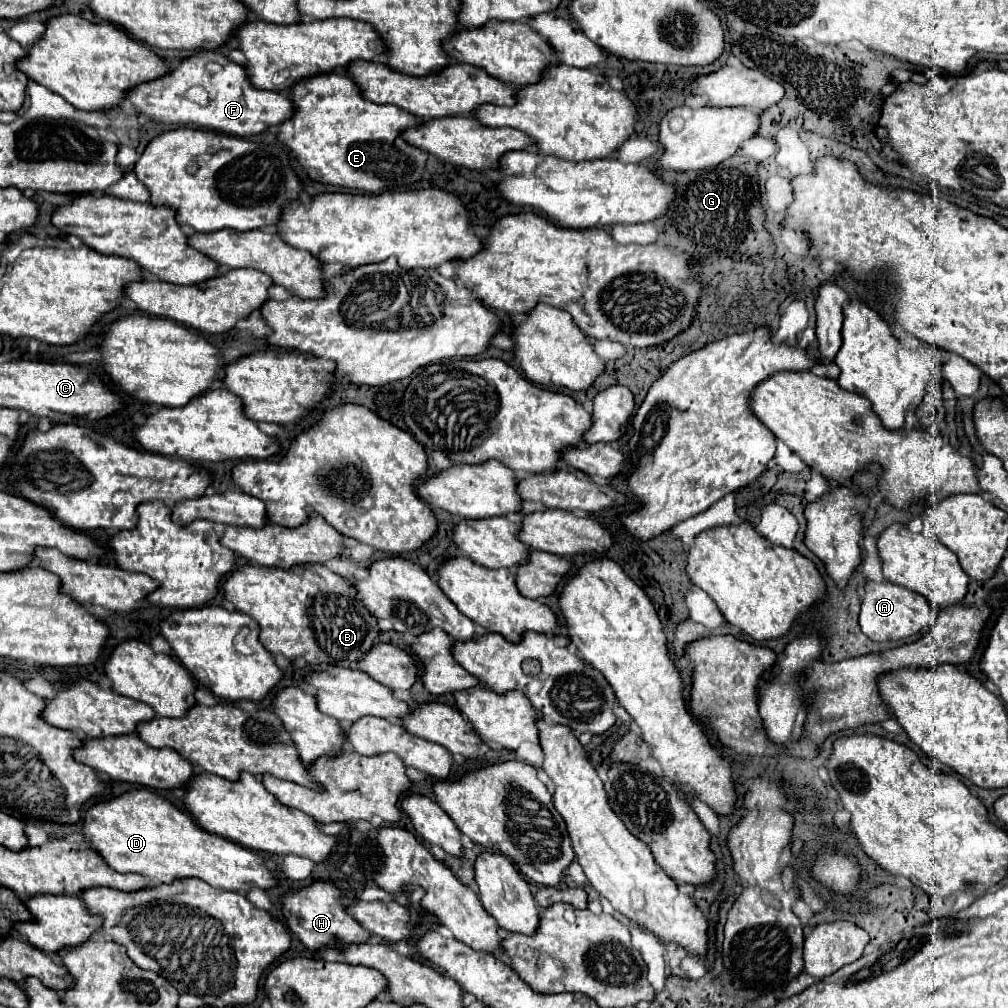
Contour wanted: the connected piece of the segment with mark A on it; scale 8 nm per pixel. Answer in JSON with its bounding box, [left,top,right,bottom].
[860,582,936,642]

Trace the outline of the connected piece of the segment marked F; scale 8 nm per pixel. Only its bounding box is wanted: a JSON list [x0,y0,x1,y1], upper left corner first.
[126,50,294,138]

